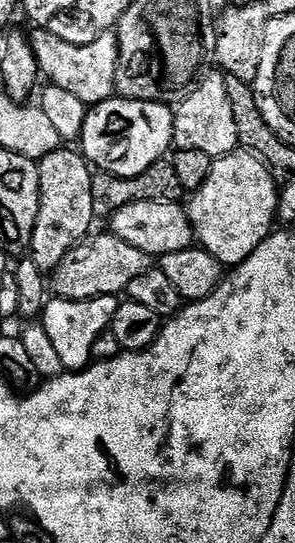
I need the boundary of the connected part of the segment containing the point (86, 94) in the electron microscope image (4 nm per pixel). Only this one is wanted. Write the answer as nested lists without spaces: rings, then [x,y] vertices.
[[[47,27],[34,28],[30,34],[31,48],[34,57],[39,62],[40,72],[47,75],[52,84],[65,93],[73,93],[77,101],[88,105],[103,103],[116,94],[115,77],[117,65],[119,64],[119,39],[114,30],[104,31],[96,34],[96,39],[88,43],[70,43],[67,39],[49,31]]]

